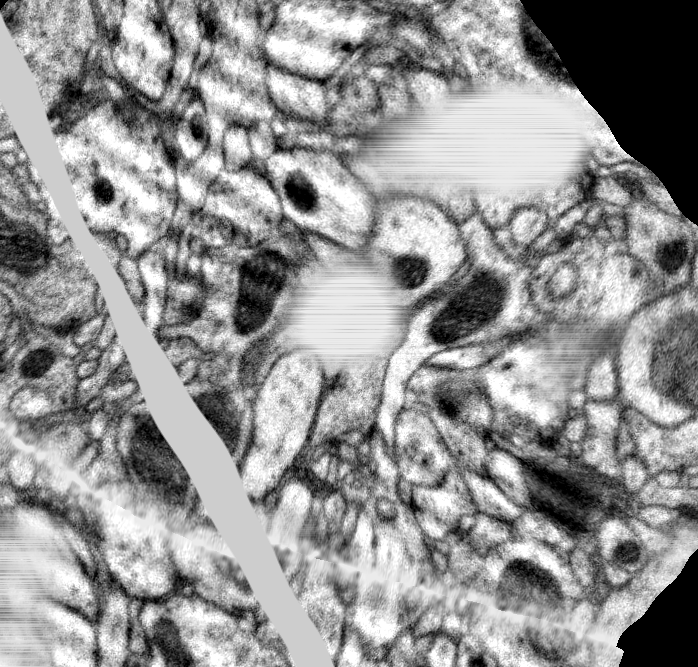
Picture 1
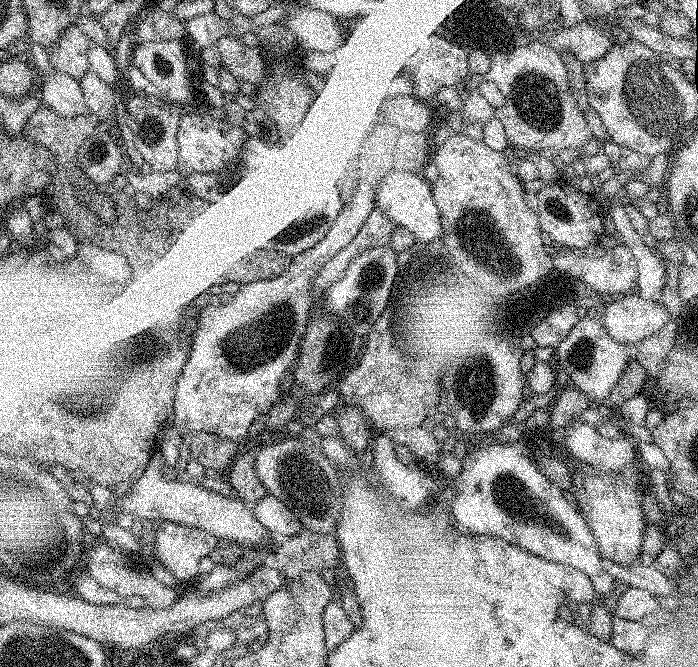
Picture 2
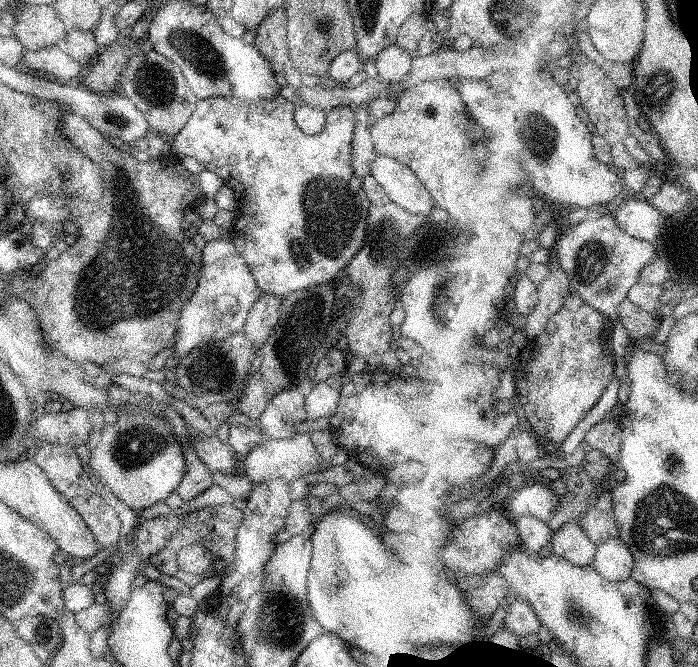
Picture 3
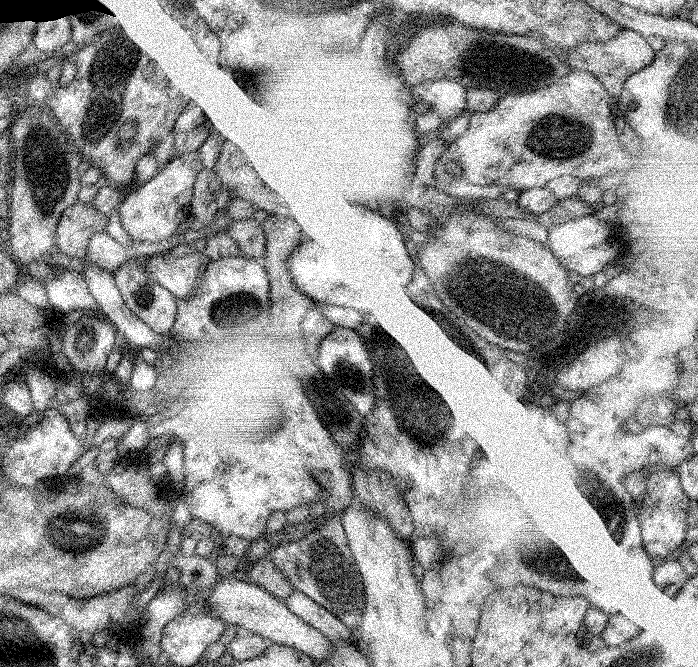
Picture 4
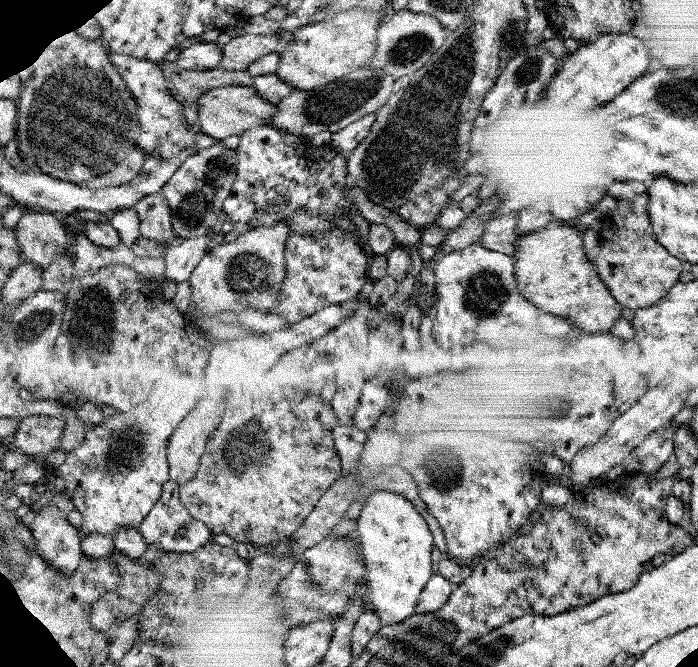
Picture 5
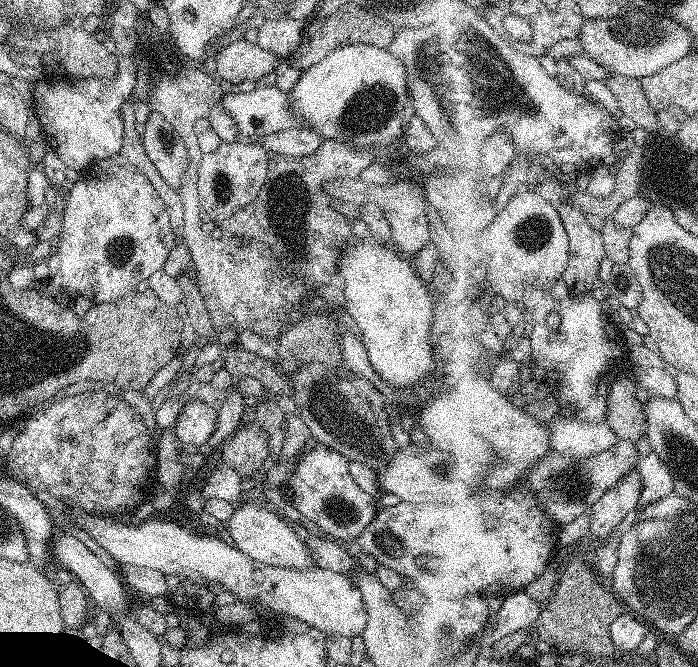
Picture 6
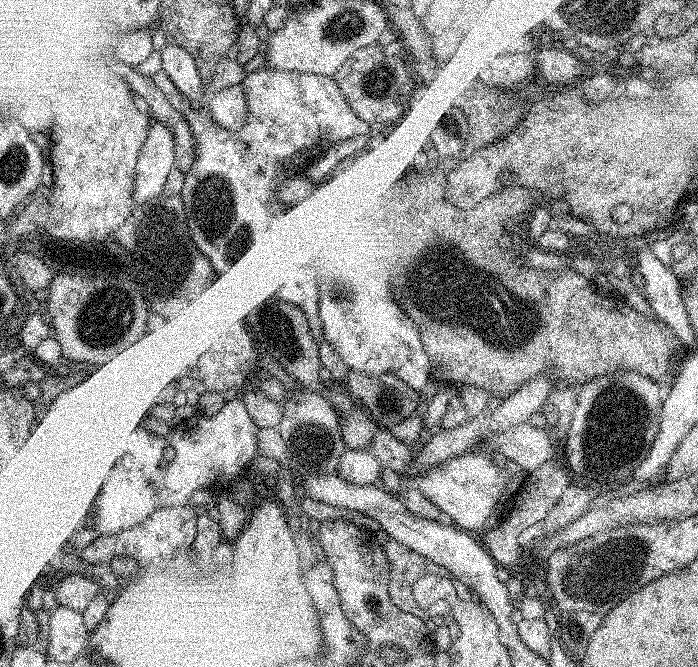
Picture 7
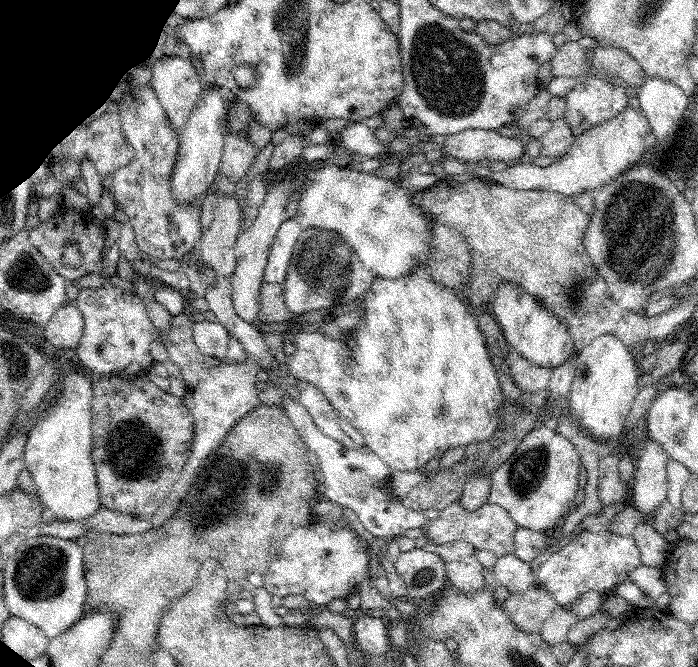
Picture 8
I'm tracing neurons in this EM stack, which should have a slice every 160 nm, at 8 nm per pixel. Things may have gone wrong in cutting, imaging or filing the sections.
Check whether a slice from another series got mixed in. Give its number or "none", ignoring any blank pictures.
5

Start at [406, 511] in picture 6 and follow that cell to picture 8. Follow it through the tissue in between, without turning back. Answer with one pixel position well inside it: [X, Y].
[315, 57]

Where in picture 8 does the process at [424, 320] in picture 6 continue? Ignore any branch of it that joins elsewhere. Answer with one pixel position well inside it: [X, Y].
[374, 213]

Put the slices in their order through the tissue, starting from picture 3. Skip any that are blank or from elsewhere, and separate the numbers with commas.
3, 7, 2, 4, 8, 1, 6

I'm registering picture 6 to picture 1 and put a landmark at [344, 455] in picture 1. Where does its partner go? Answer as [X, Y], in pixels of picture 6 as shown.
[491, 319]

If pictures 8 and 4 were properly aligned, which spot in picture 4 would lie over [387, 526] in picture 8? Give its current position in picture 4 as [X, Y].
[116, 414]

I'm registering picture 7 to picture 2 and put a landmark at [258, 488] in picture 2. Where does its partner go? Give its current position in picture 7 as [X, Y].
[359, 447]

